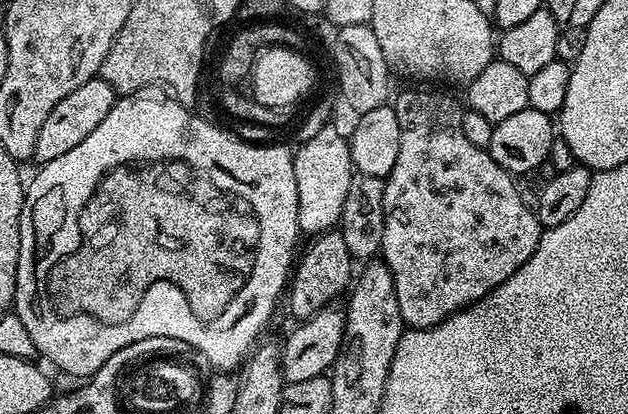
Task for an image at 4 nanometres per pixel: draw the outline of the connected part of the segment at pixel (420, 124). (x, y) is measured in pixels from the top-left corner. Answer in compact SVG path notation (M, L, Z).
M439 90L431 91L435 92L403 92L396 98L396 100L394 97L393 107L395 113L397 114L397 126L401 126L403 133L401 134L401 150L397 150L397 163L393 166L393 170L390 174L385 177L385 234L383 235L381 260L382 263L386 264L387 269L393 274L393 290L397 294L397 307L401 309L401 318L403 319L404 325L411 330L418 330L420 328L430 329L433 326L437 326L442 320L449 319L454 312L459 312L462 308L467 308L469 305L477 303L482 296L489 294L497 286L501 286L501 282L505 282L505 278L509 278L518 268L525 266L525 262L529 262L529 258L533 254L533 250L537 250L537 246L539 245L539 237L541 235L539 220L535 217L532 205L530 203L526 204L526 202L523 201L523 196L519 193L518 186L515 185L516 177L512 175L512 173L509 173L503 169L502 166L500 166L500 164L496 162L493 157L491 157L491 153L488 149L473 146L473 142L469 142L469 138L465 138L465 134L461 130L461 118L464 114L464 109L461 107L461 104L459 108L458 102L455 101L453 97L442 96L442 94L439 93L442 91Z

